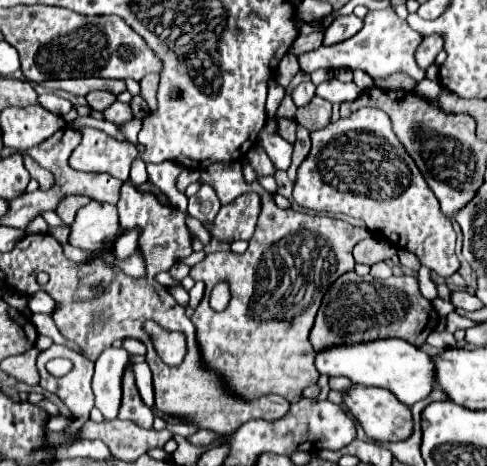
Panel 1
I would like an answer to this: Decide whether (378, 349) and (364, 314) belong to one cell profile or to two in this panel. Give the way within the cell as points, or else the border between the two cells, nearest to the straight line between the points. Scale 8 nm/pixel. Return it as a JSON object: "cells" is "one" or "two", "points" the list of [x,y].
{"cells":"two","points":[[316,352],[337,344],[354,344],[387,338],[406,340],[409,344],[420,347]]}

